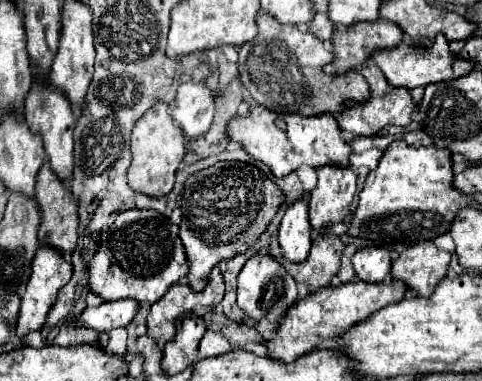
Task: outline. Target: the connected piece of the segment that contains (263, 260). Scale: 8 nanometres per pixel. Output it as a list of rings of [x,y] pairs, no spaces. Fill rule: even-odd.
[[[256,253],[246,261],[246,265],[238,275],[238,307],[246,311],[254,321],[266,319],[278,325],[280,319],[284,317],[284,311],[296,299],[298,299],[298,289],[294,277],[290,277],[290,273],[286,273],[286,269],[282,269],[282,265],[274,257]]]

